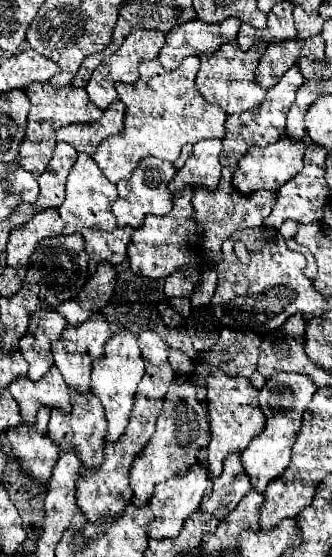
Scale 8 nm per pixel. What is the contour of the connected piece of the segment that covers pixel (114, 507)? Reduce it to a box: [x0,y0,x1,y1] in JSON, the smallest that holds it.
[76,330,174,522]

